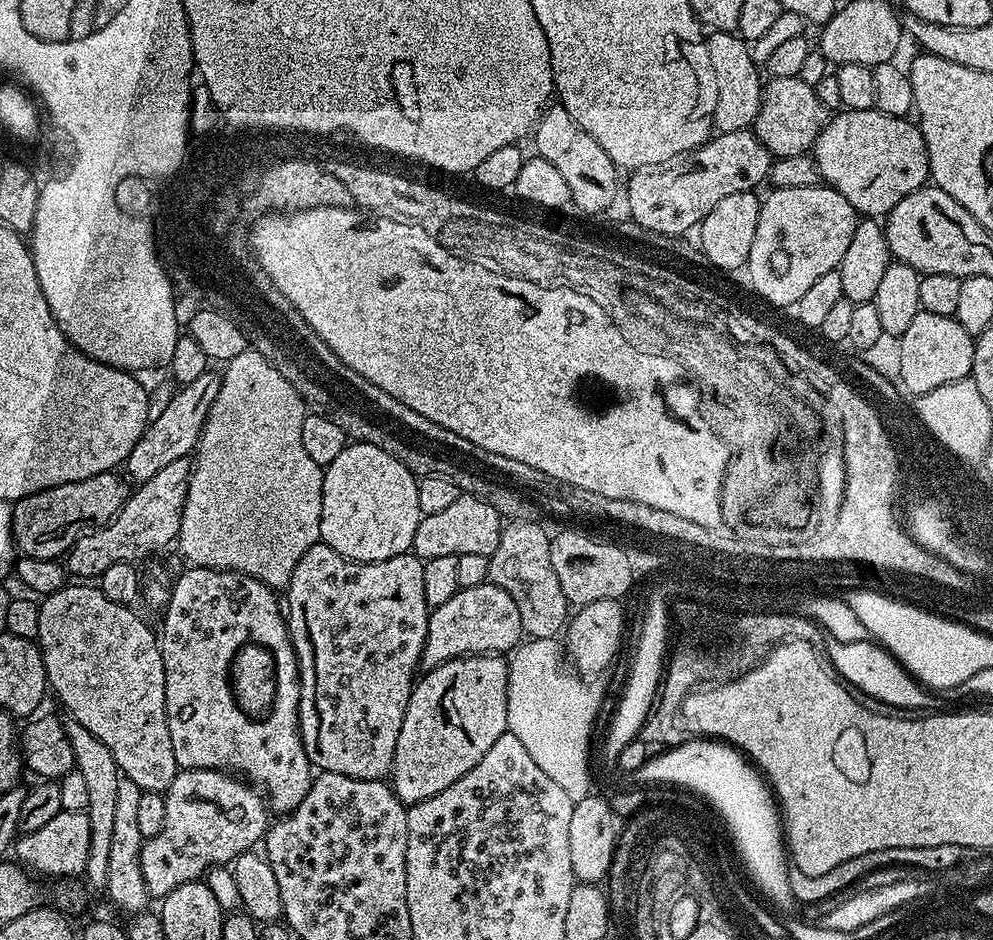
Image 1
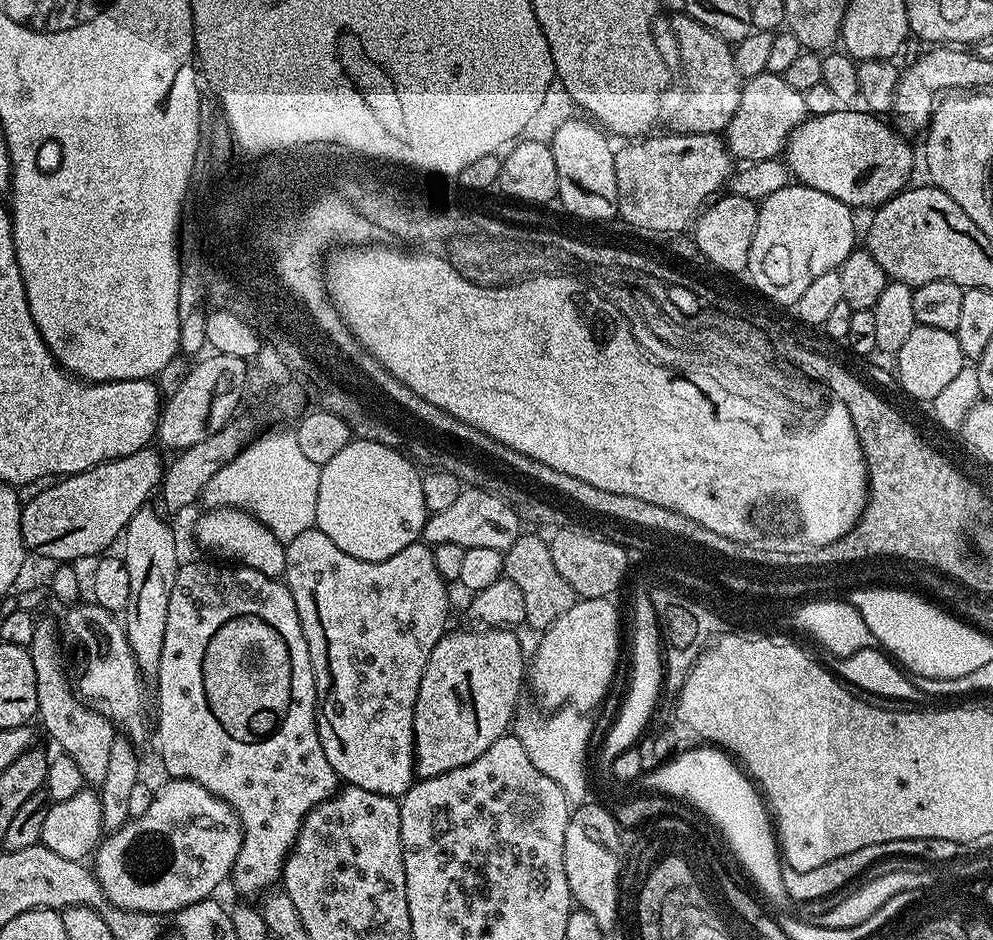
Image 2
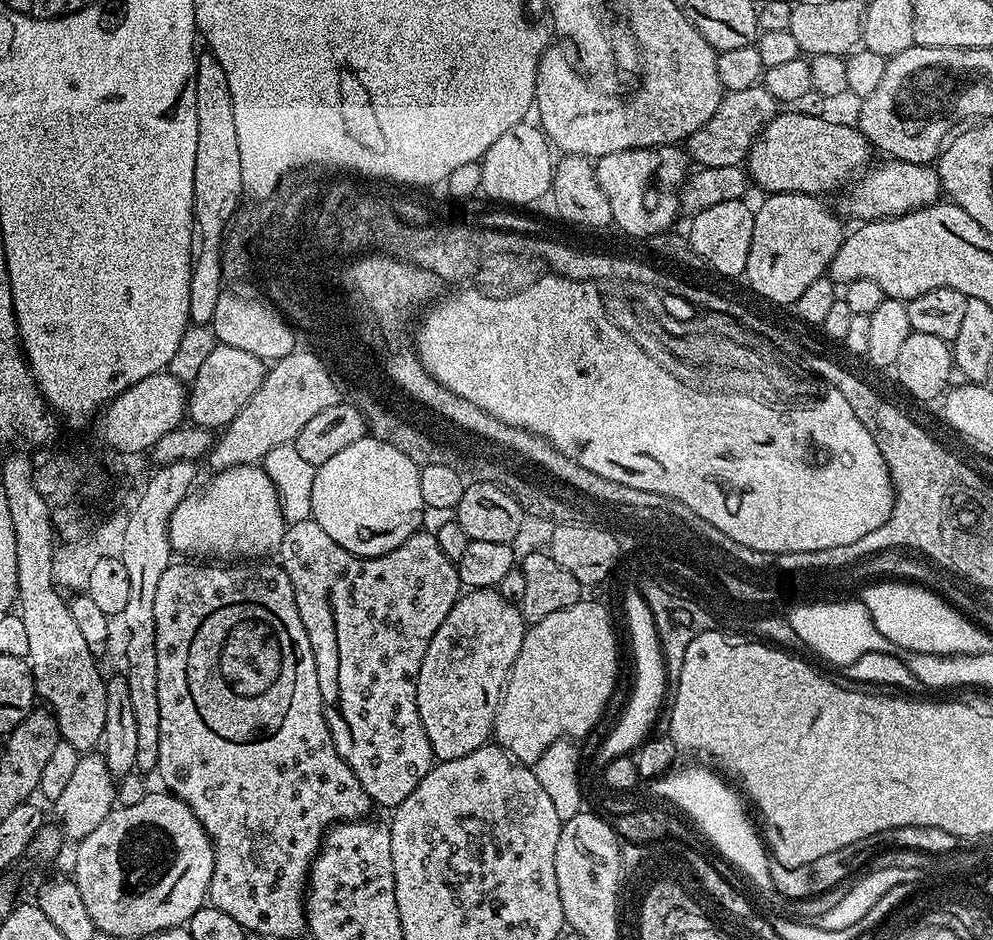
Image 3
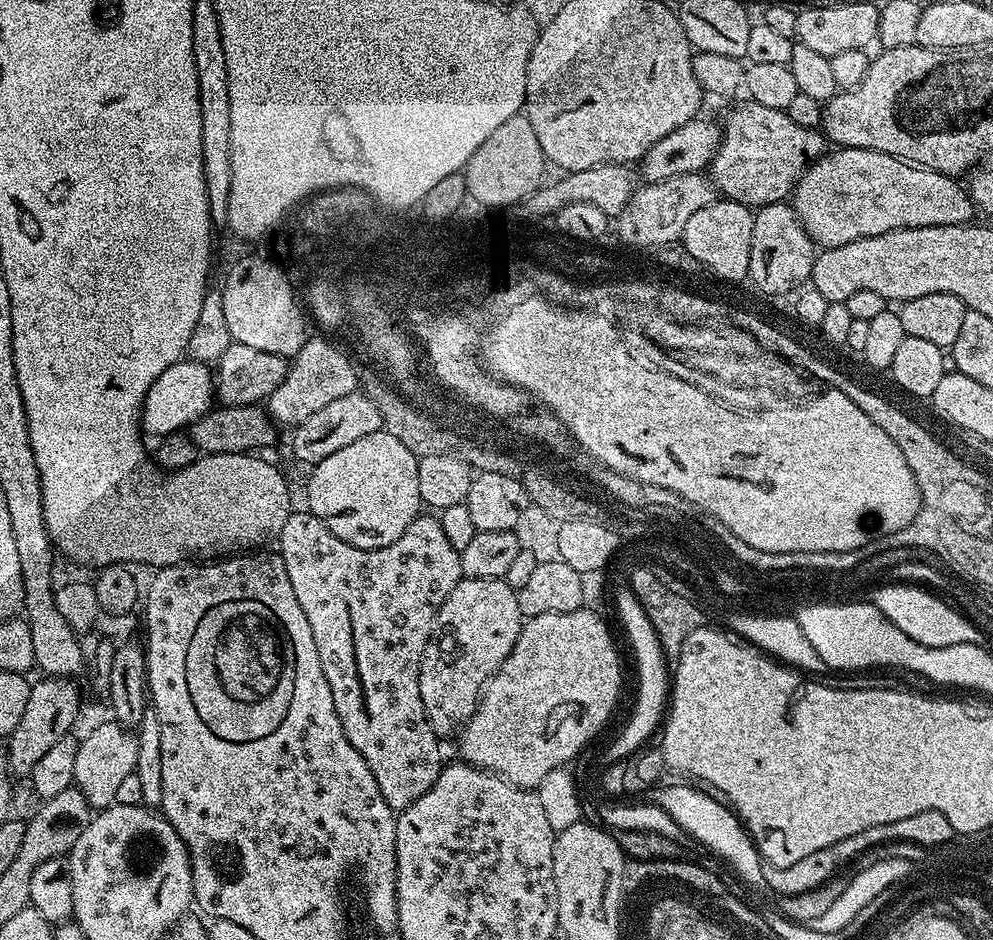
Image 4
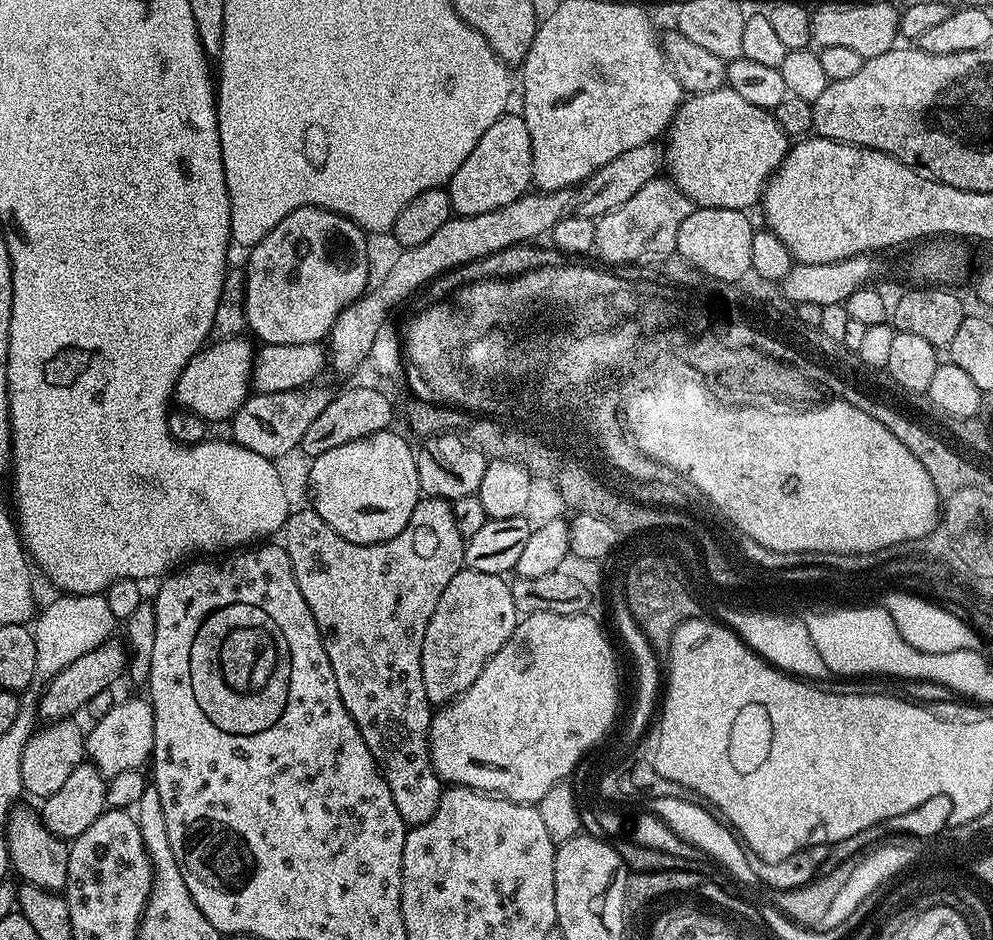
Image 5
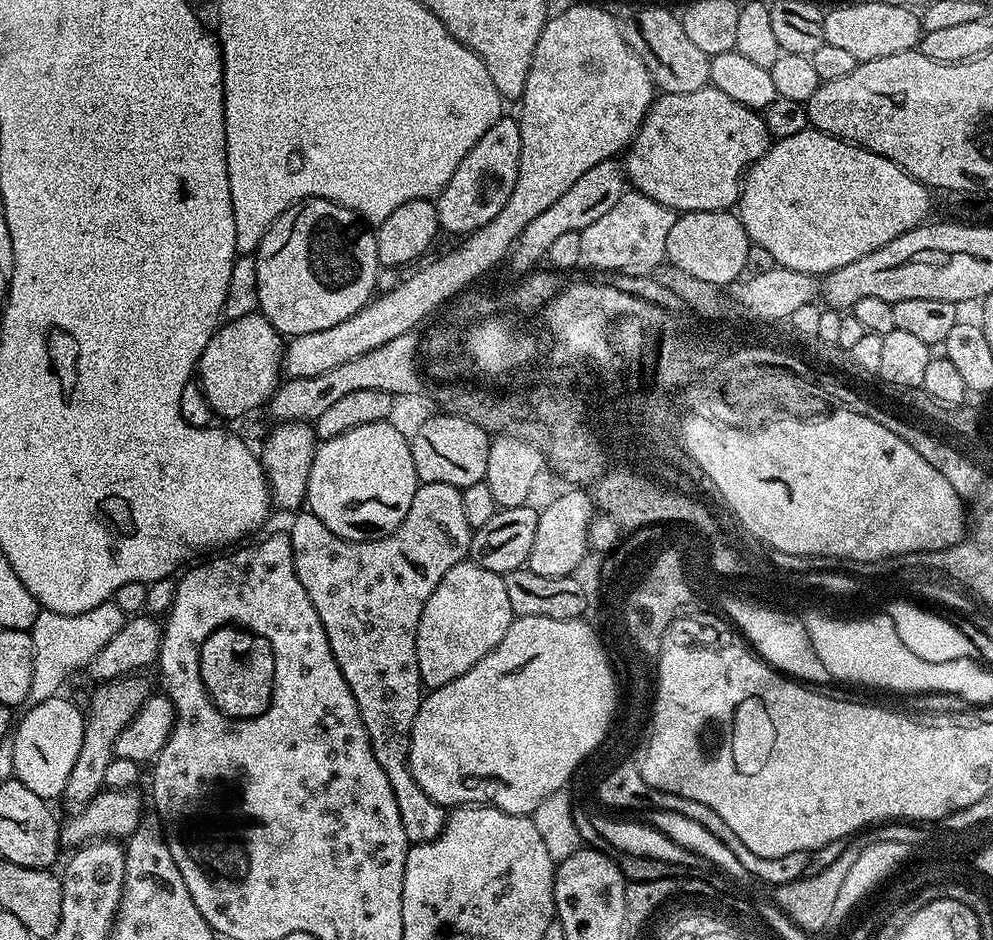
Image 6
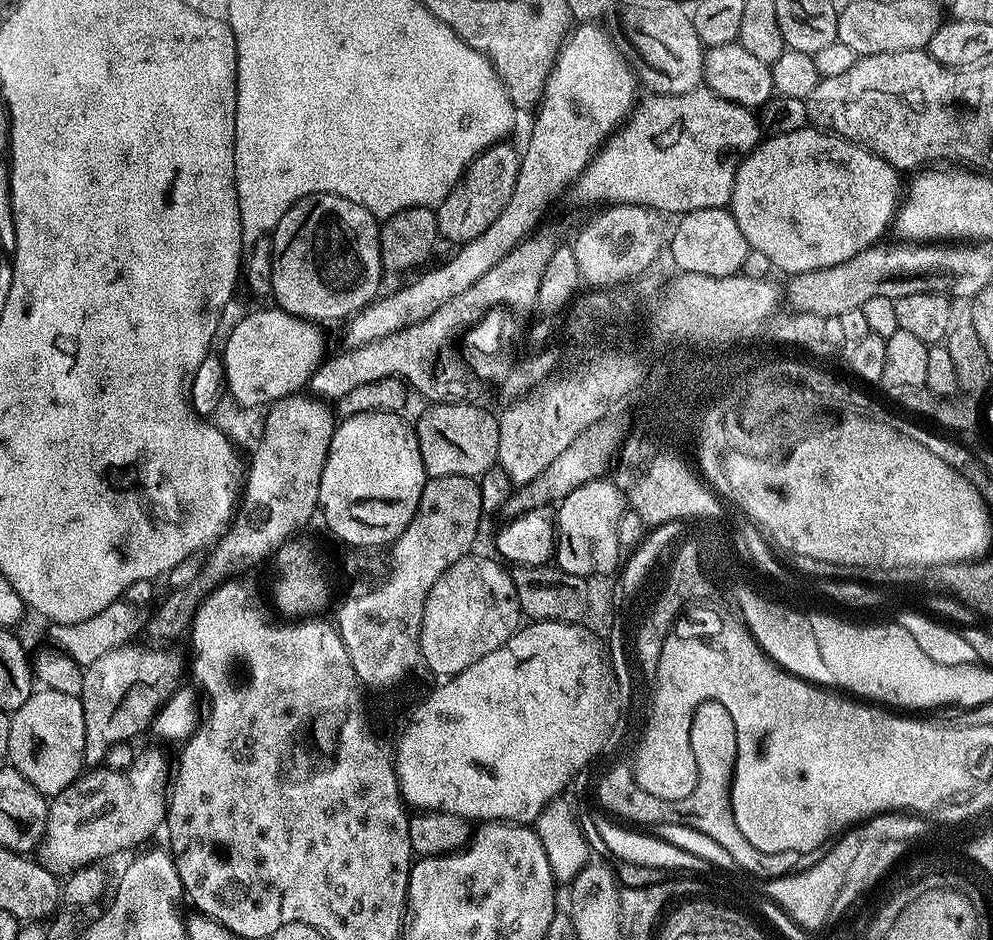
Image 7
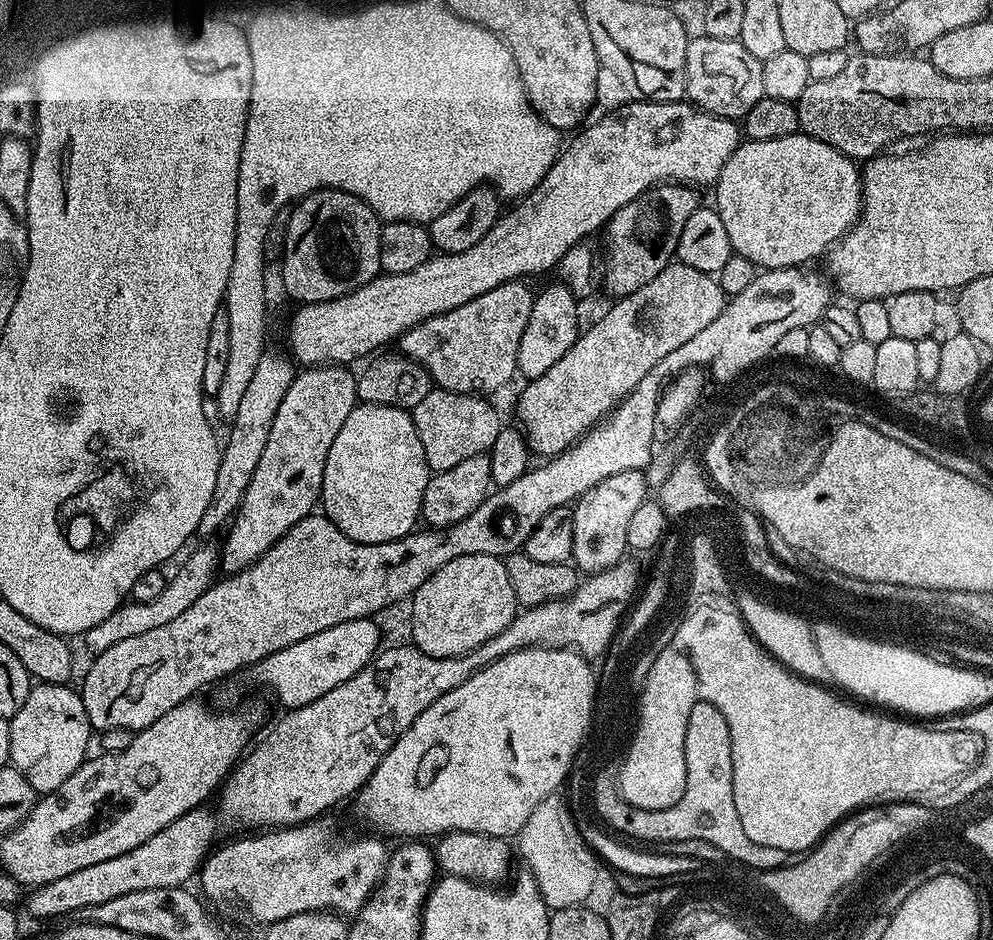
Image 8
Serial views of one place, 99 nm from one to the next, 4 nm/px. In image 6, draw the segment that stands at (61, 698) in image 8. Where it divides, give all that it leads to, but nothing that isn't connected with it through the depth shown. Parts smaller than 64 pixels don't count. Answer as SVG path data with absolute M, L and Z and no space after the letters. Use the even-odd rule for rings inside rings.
M64 694L51 696L46 702L32 704L24 717L15 721L10 751L12 772L30 790L42 794L50 802L57 802L68 791L73 791L78 765L82 762L82 746L86 746L87 715Z

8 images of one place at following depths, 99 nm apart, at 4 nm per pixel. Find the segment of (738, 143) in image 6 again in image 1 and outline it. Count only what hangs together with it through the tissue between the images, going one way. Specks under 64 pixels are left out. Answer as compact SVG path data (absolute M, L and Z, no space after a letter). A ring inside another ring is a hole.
M850 108L837 111L818 134L814 159L820 171L821 181L838 194L842 194L846 202L850 202L850 206L854 206L854 210L861 217L887 217L888 212L894 210L894 206L898 206L902 198L906 198L906 194L914 194L914 190L929 183L926 142L919 127L913 121L911 124L910 121L911 119L902 116L891 116L880 112L877 108L866 110Z

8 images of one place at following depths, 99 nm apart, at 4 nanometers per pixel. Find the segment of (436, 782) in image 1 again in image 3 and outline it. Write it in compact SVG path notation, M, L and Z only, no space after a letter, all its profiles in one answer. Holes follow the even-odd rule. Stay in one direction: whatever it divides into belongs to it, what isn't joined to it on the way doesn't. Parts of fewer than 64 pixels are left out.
M496 588L465 591L450 614L446 614L446 622L442 622L434 638L430 638L426 658L422 658L422 670L418 670L416 679L418 714L437 761L466 758L466 754L489 743L496 727L500 695L508 685L508 675L518 658L518 650L522 650L525 631L526 621L519 607L507 600Z

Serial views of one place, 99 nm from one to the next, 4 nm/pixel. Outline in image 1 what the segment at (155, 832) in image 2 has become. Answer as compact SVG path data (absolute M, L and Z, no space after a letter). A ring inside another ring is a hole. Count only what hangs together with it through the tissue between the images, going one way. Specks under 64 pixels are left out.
M214 768L177 771L174 782L170 782L163 797L164 821L160 831L147 837L140 848L140 877L144 879L145 888L156 898L164 897L170 890L186 882L201 879L209 868L231 865L237 856L253 851L263 841L270 827L270 809L265 797L243 779Z

